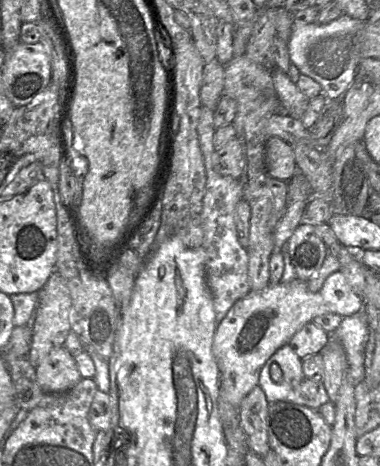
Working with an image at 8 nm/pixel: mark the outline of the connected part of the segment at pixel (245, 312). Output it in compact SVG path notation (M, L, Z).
M335 271L329 275L318 292L311 292L307 282L298 278L288 283L269 284L260 291L251 291L238 300L228 311L225 318L218 324L212 344L212 353L219 368L219 387L227 401L236 408L245 396L258 385L259 375L265 362L307 323L317 316L335 313L348 317L362 311L363 299L349 286L344 274Z

